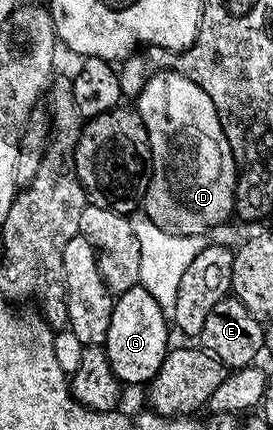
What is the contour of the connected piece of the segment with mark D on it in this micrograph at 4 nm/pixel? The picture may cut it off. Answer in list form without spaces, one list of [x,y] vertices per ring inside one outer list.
[[[162,71],[154,77],[150,76],[146,80],[141,89],[141,93],[135,98],[135,108],[139,116],[143,119],[145,129],[149,132],[149,160],[151,162],[151,172],[149,175],[149,190],[145,193],[143,202],[144,216],[150,217],[159,227],[170,230],[175,233],[183,233],[186,235],[205,235],[208,229],[213,229],[216,225],[221,225],[230,216],[234,216],[235,210],[235,191],[237,190],[237,174],[239,172],[239,162],[233,156],[233,149],[229,146],[227,135],[223,131],[223,127],[219,123],[219,115],[215,111],[215,103],[211,103],[211,95],[207,95],[207,91],[203,91],[203,87],[199,87],[185,78],[182,74],[172,71]]]

